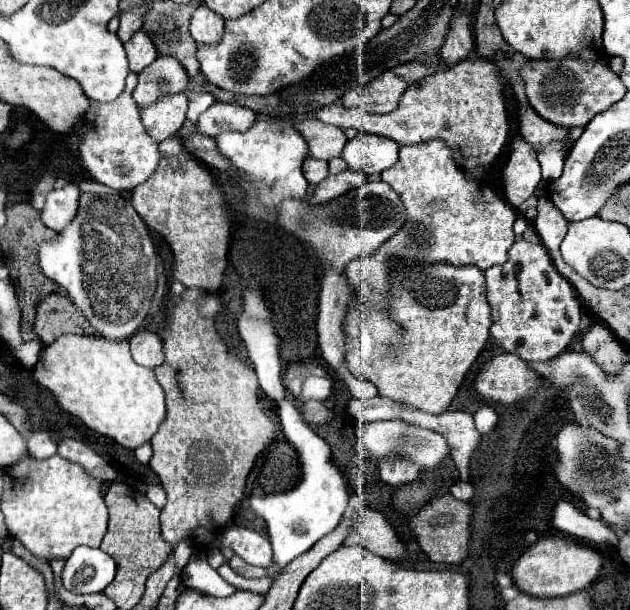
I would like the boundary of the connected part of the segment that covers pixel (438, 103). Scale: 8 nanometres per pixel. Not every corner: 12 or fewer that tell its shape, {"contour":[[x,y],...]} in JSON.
{"contour":[[468,57],[412,83],[386,115],[326,105],[318,119],[446,141],[484,179],[508,141],[506,75]]}

